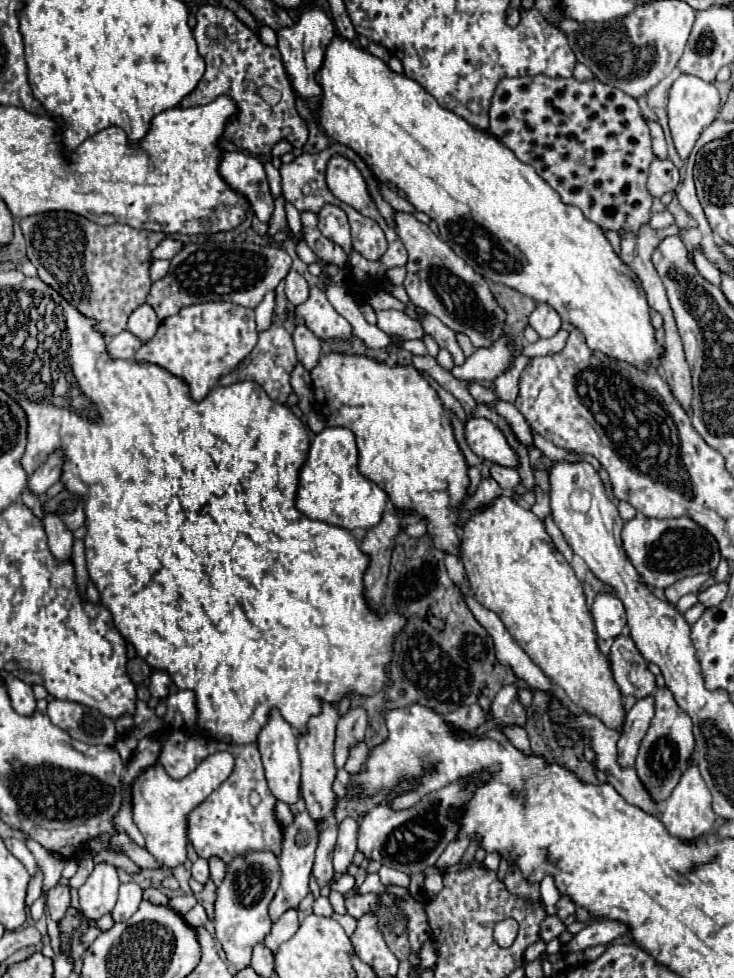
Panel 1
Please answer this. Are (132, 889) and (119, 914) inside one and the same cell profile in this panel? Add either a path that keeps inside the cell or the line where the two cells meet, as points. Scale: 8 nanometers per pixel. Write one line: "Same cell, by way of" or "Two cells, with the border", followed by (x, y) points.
Same cell, by way of (129, 903)

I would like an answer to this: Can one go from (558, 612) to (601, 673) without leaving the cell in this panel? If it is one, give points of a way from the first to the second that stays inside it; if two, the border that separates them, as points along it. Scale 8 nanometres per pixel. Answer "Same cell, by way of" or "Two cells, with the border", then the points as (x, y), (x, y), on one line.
Same cell, by way of (572, 643), (577, 651)

